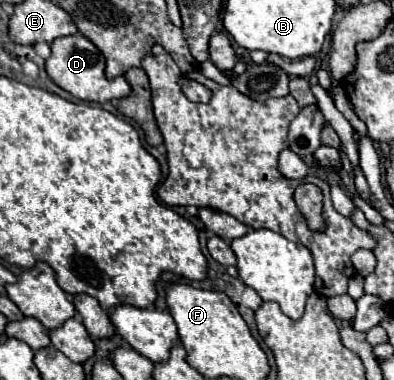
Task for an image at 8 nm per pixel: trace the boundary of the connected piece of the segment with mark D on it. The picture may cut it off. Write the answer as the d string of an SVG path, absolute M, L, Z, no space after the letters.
M74 34L74 36L62 36L56 38L52 44L52 56L46 60L46 72L48 76L66 92L70 92L72 96L86 100L86 102L108 102L114 98L126 98L130 96L130 84L126 82L124 76L118 76L114 80L108 80L104 74L106 62L102 52L82 34Z

